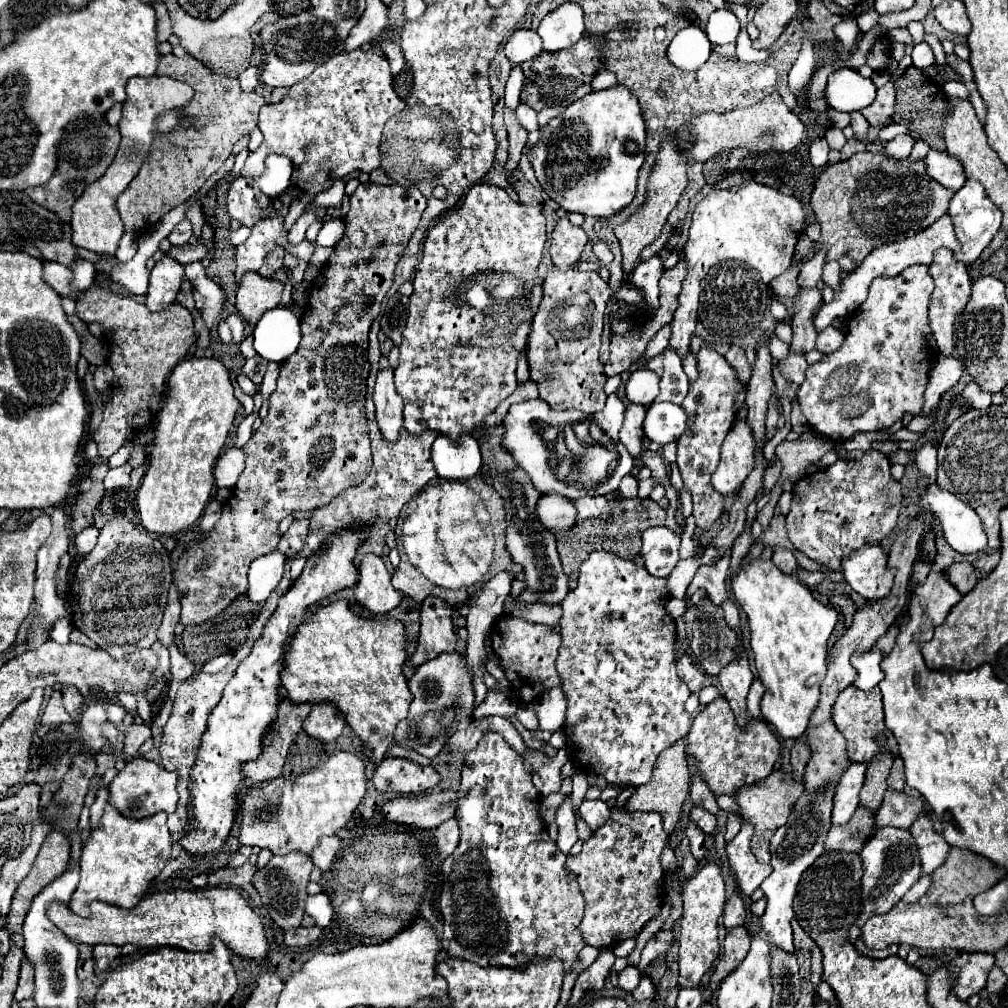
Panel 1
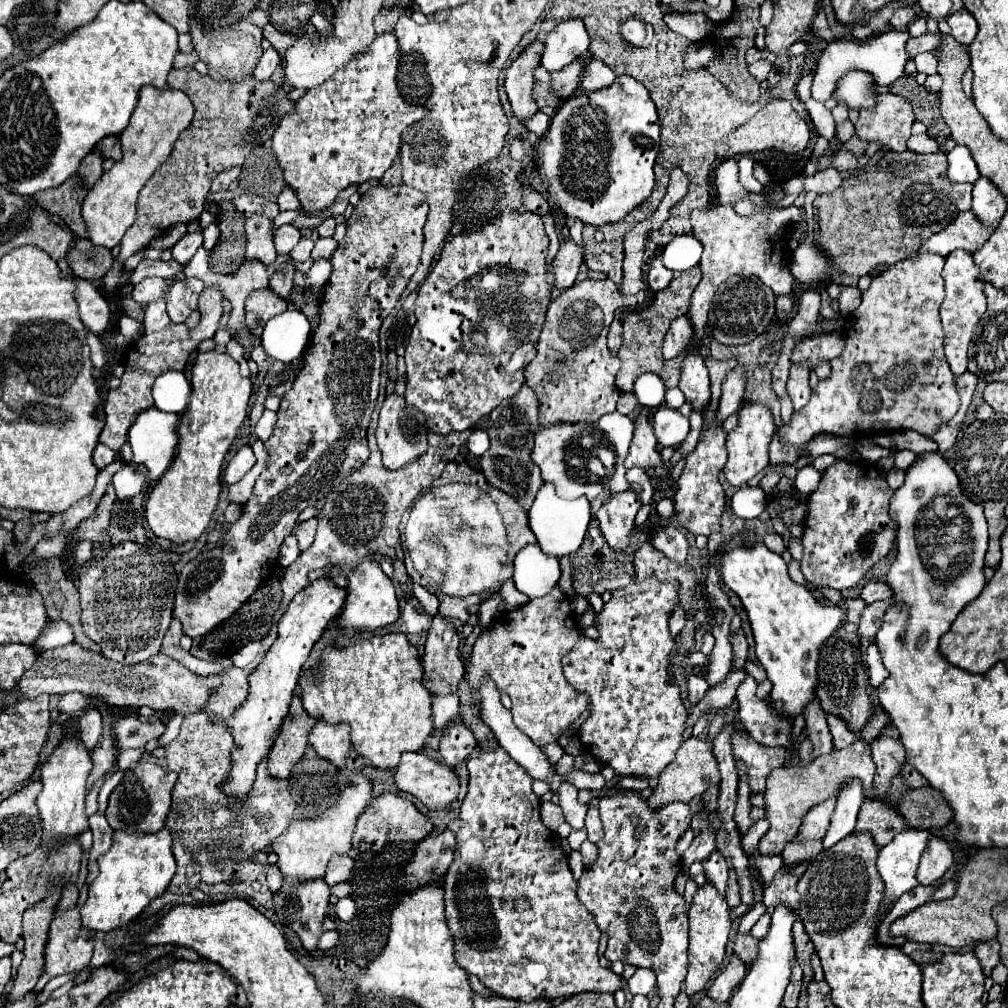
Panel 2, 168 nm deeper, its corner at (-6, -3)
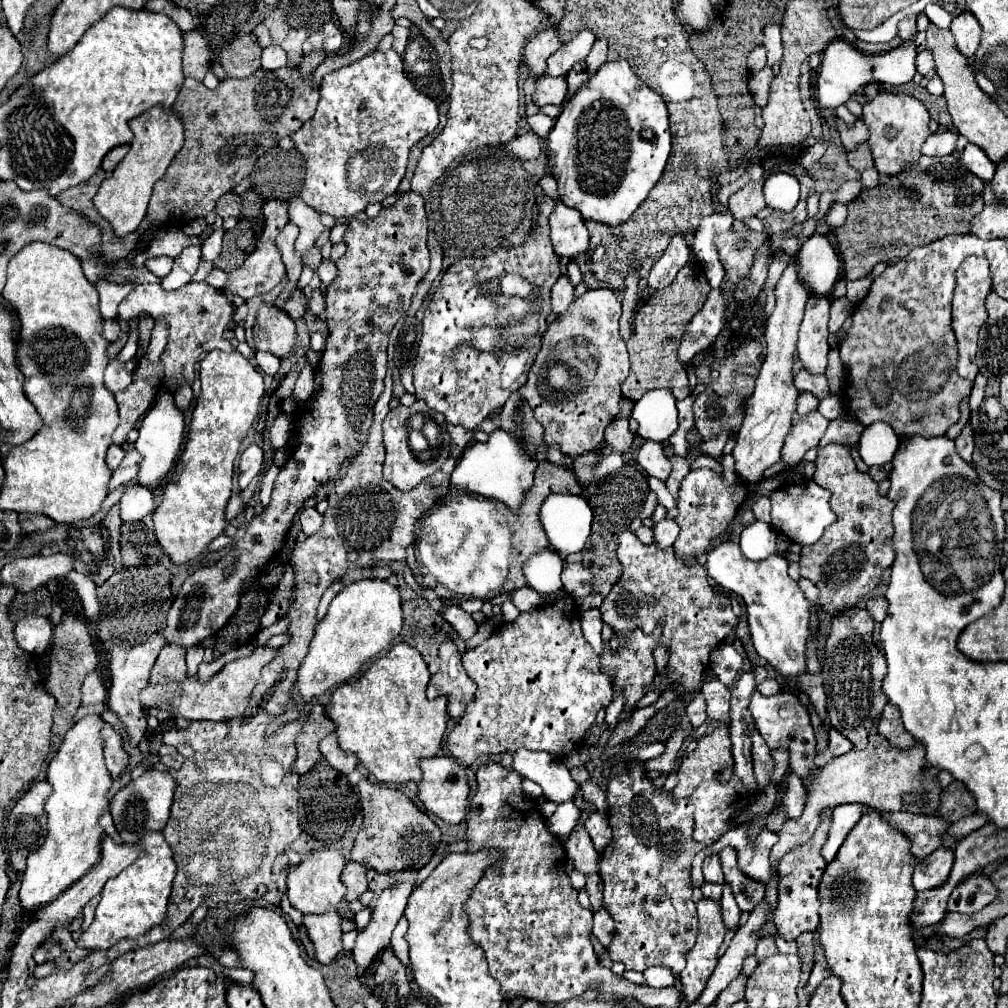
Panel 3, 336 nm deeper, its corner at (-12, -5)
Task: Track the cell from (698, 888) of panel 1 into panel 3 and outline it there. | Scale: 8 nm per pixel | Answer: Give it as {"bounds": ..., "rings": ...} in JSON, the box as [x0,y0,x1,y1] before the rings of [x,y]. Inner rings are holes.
{"bounds":[680,899,726,1003],"rings":[[[702,899],[698,901],[698,937],[696,945],[686,955],[686,967],[680,971],[682,995],[688,1003],[694,1003],[704,991],[708,977],[718,963],[718,949],[724,941],[726,929],[720,917],[720,905]]]}

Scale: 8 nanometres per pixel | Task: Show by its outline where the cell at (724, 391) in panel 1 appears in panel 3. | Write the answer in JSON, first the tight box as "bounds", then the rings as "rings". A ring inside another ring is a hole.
{"bounds":[674,455,748,563],"rings":[[[730,455],[722,456],[722,472],[717,473],[709,468],[699,468],[690,471],[682,483],[680,483],[680,491],[678,491],[678,517],[676,523],[680,527],[680,535],[674,543],[674,551],[676,551],[676,559],[690,563],[696,555],[706,553],[710,541],[714,537],[722,537],[728,529],[728,525],[732,523],[734,515],[738,513],[738,509],[742,507],[742,503],[746,501],[748,495],[748,485],[742,480],[734,468],[734,458]]]}

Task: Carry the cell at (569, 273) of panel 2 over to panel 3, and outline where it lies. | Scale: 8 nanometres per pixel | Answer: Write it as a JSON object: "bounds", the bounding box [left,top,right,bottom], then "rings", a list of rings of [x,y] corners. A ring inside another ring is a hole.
{"bounds":[550,275,574,315],"rings":[[[562,275],[562,277],[556,281],[556,285],[552,287],[552,301],[550,301],[552,313],[554,313],[554,315],[562,315],[572,301],[574,301],[574,287],[570,285],[568,277]]]}

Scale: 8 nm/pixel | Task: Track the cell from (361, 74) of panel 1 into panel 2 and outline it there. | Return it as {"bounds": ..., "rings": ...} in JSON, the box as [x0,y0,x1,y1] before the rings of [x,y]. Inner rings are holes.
{"bounds":[272,33,426,211],"rings":[[[392,33],[376,35],[368,49],[354,55],[350,63],[322,85],[306,91],[302,99],[294,103],[294,109],[282,117],[272,135],[272,153],[284,171],[286,183],[298,193],[304,211],[324,209],[334,203],[338,193],[348,185],[360,185],[368,179],[380,179],[394,163],[400,149],[400,135],[410,125],[426,115],[422,103],[414,103],[400,91],[396,81],[398,73],[398,43]]]}

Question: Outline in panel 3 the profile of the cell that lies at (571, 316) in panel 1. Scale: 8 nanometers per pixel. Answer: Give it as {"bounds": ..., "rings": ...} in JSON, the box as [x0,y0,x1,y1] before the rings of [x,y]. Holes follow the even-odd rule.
{"bounds":[518,289,630,457],"rings":[[[590,289],[590,291],[586,291],[582,297],[578,297],[576,301],[572,301],[572,305],[568,307],[566,313],[562,313],[558,319],[554,319],[548,325],[548,331],[542,337],[542,347],[540,347],[540,351],[536,355],[536,361],[534,361],[530,373],[528,373],[528,381],[518,389],[522,401],[528,401],[528,405],[534,411],[534,417],[542,425],[546,445],[558,445],[558,449],[564,455],[578,457],[578,455],[582,455],[586,451],[598,449],[600,443],[604,441],[604,429],[606,429],[606,425],[620,411],[620,407],[618,407],[618,403],[622,399],[620,385],[628,377],[630,361],[628,361],[626,343],[624,343],[624,339],[618,333],[618,319],[620,319],[620,301],[614,295],[614,291],[610,291],[610,289]],[[578,337],[586,341],[586,343],[580,343],[582,347],[588,347],[588,343],[590,343],[592,349],[598,349],[598,365],[596,365],[596,369],[594,369],[594,363],[592,363],[592,369],[584,369],[584,367],[578,367],[576,365],[576,369],[572,369],[572,377],[574,377],[572,389],[570,391],[564,391],[564,393],[552,391],[552,387],[548,385],[548,379],[546,379],[546,371],[554,363],[568,365],[568,349],[576,345],[576,339]]]}

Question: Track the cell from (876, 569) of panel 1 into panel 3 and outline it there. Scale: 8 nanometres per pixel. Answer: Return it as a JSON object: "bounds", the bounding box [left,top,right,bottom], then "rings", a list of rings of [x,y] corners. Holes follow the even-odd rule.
{"bounds":[866,597,888,623],"rings":[[[874,597],[874,599],[868,601],[866,609],[868,609],[868,613],[872,615],[872,619],[876,623],[882,623],[884,617],[886,617],[886,613],[888,613],[888,601],[884,597]]]}

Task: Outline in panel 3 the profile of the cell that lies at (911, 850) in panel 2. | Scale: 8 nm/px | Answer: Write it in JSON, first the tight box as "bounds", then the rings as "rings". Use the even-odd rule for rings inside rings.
{"bounds":[948,813,988,839],"rings":[[[976,813],[976,815],[972,815],[972,817],[964,817],[964,819],[956,821],[956,823],[952,823],[952,827],[950,827],[948,833],[950,833],[952,837],[960,839],[960,837],[966,837],[966,835],[970,835],[972,831],[980,829],[980,827],[986,825],[986,823],[988,823],[988,817],[982,815],[982,813]]]}

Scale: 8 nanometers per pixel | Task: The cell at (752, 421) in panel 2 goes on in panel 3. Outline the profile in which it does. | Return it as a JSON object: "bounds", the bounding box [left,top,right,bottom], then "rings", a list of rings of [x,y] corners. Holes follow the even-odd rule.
{"bounds":[734,263,810,483],"rings":[[[790,263],[786,271],[782,273],[776,289],[776,307],[772,315],[766,321],[766,359],[762,363],[762,369],[756,377],[756,389],[746,401],[746,419],[742,429],[736,435],[736,447],[734,447],[734,459],[736,459],[736,473],[750,483],[756,483],[762,479],[764,469],[780,461],[780,451],[784,445],[786,435],[790,433],[792,419],[796,413],[796,403],[800,391],[794,387],[794,375],[792,375],[792,357],[796,351],[798,341],[798,329],[804,315],[804,305],[810,299],[810,289],[798,275],[798,265]]]}

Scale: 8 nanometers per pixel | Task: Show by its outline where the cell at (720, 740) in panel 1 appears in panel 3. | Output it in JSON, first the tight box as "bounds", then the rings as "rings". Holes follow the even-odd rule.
{"bounds":[772,747,790,783],"rings":[[[780,747],[780,749],[774,749],[772,751],[772,759],[776,761],[776,769],[774,769],[774,783],[780,783],[788,771],[788,761],[790,761],[790,755],[788,755],[788,749]]]}

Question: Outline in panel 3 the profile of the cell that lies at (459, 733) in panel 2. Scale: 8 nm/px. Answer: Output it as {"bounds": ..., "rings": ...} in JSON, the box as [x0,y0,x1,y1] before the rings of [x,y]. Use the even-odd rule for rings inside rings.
{"bounds":[448,595,612,765],"rings":[[[568,595],[520,613],[512,623],[502,623],[486,641],[462,655],[462,665],[478,687],[476,699],[448,735],[448,749],[462,765],[476,763],[490,755],[514,753],[520,747],[564,757],[582,745],[580,741],[586,737],[598,711],[606,709],[612,701],[612,679],[600,671],[600,657],[584,639],[578,609]]]}

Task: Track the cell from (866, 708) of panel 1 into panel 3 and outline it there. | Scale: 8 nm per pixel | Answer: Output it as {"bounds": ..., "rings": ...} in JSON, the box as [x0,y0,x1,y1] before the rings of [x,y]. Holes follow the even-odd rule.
{"bounds":[830,729,852,757],"rings":[[[830,729],[830,751],[832,751],[832,755],[834,757],[844,755],[850,749],[852,749],[852,743],[844,735],[840,735],[836,729]]]}

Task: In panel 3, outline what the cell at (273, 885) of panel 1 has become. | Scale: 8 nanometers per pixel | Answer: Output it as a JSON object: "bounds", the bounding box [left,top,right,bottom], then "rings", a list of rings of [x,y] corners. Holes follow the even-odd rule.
{"bounds":[304,911,344,965],"rings":[[[336,911],[324,915],[304,915],[304,925],[316,947],[316,959],[322,965],[336,961],[336,957],[344,951],[340,915]]]}

